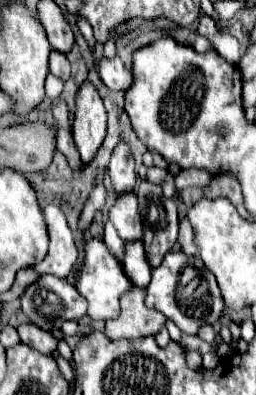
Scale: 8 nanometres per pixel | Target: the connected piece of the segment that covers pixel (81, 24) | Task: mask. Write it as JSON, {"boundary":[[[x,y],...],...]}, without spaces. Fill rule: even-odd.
{"boundary":[[[79,18],[77,20],[77,25],[78,25],[78,28],[79,28],[81,34],[83,35],[83,37],[87,41],[89,49],[93,53],[93,48],[94,48],[95,43],[96,43],[96,40],[95,40],[95,37],[94,37],[94,34],[93,34],[92,27],[83,18]]]}

